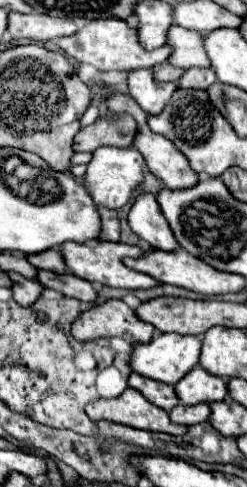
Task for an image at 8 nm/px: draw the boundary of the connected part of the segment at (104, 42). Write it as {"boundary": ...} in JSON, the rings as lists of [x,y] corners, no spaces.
{"boundary":[[[120,18],[92,20],[80,32],[76,32],[72,36],[66,36],[66,38],[60,38],[58,46],[70,58],[74,58],[78,62],[84,62],[84,64],[92,64],[100,72],[108,72],[108,70],[132,72],[132,70],[138,70],[138,68],[154,68],[156,64],[168,62],[168,58],[172,54],[170,46],[162,46],[162,48],[156,48],[156,50],[146,50],[138,42],[138,32],[134,28],[130,28]]]}

